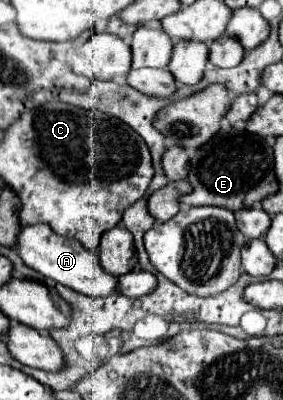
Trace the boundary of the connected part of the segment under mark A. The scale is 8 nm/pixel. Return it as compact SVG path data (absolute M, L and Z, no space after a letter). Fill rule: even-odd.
M46 223L22 227L22 233L18 237L18 253L28 267L78 293L86 293L90 297L108 297L118 287L118 277L102 271L96 253L86 251L86 247L82 247L82 243L78 243L76 239L66 239L54 233Z

